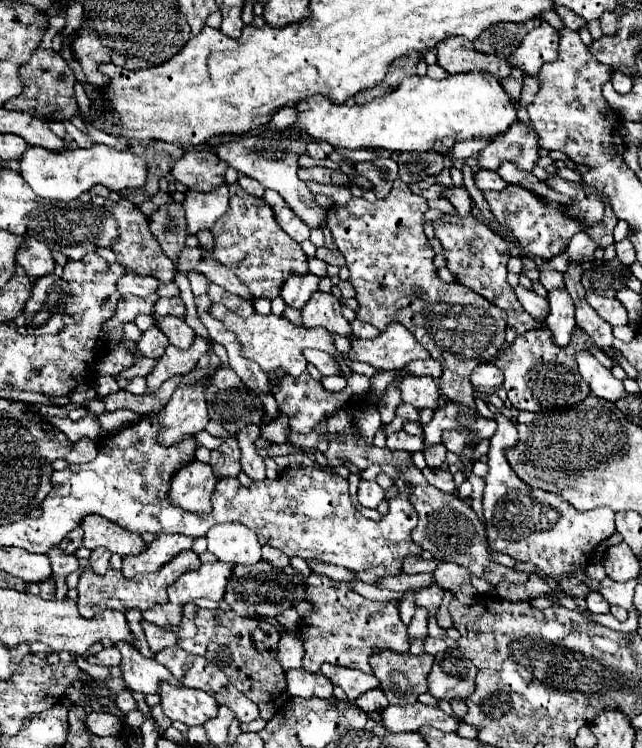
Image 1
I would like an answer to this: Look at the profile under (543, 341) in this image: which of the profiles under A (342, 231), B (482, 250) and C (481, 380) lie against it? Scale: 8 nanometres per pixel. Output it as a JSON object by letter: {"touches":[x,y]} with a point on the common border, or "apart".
{"A":{"touches":[500,353]},"B":{"touches":[532,329]},"C":{"touches":[501,372]}}

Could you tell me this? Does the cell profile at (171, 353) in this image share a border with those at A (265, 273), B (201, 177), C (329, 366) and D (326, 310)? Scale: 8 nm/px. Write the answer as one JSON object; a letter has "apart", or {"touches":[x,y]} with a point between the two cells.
{"A":"apart","B":"apart","C":"apart","D":"apart"}

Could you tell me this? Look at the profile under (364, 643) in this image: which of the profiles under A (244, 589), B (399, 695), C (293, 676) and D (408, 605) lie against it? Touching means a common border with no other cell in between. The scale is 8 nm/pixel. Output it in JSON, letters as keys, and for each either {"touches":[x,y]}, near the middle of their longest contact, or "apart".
{"A":{"touches":[307,591]},"B":{"touches":[383,650]},"C":{"touches":[309,671]},"D":{"touches":[400,615]}}

